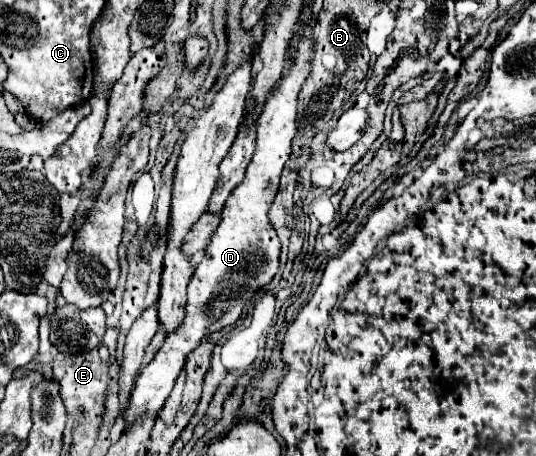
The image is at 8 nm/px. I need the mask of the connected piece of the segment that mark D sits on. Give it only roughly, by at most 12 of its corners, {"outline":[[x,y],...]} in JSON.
{"outline":[[314,21],[256,121],[256,149],[196,267],[184,323],[140,369],[128,431],[168,399],[202,337],[278,271],[268,221],[312,71]]}

